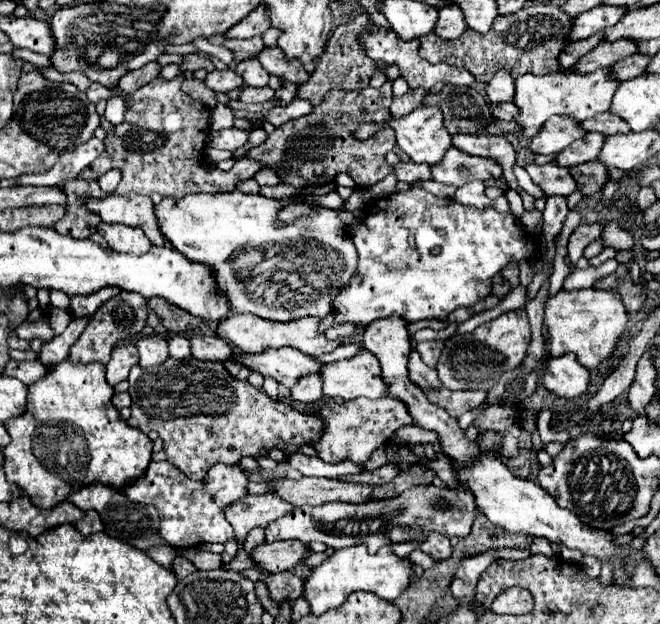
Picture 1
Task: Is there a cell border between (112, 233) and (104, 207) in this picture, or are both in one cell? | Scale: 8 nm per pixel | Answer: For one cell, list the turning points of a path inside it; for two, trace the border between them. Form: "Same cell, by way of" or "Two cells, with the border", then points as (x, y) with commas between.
Two cells, with the border (101, 222), (120, 223), (125, 224), (126, 226), (141, 228), (144, 231), (144, 234), (150, 239), (150, 242), (152, 242), (153, 245)

